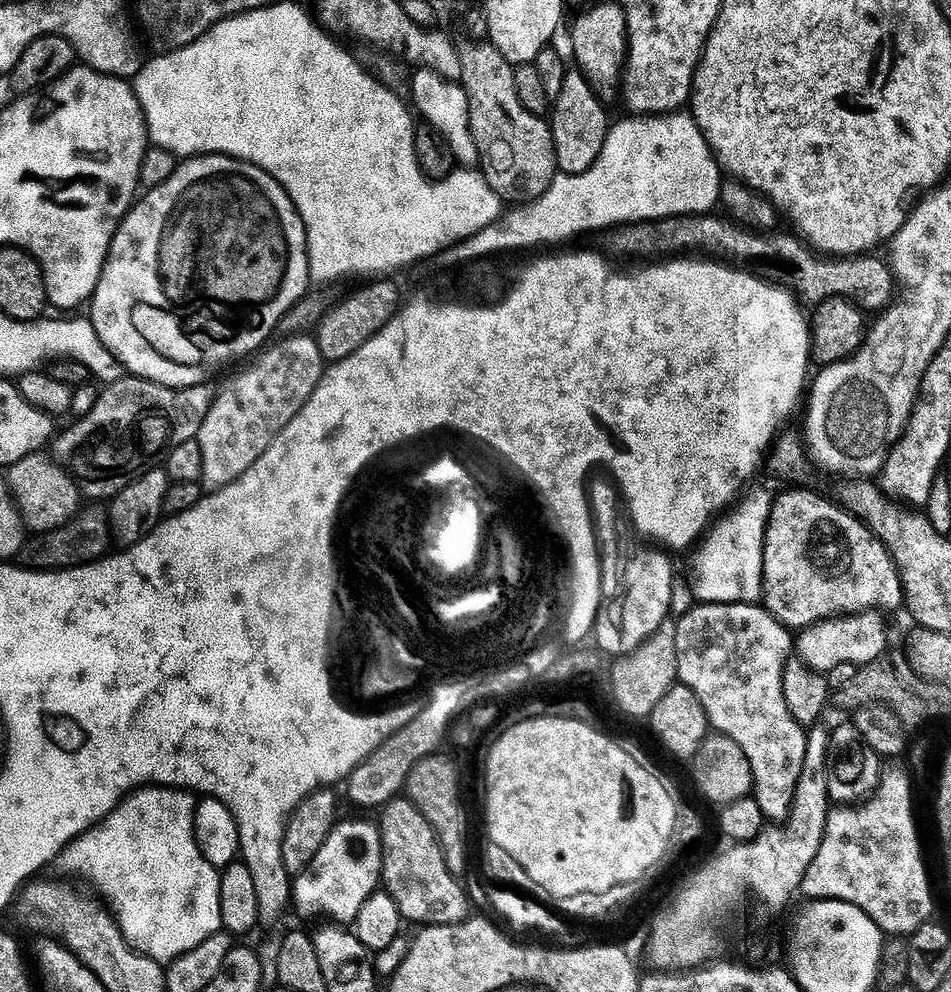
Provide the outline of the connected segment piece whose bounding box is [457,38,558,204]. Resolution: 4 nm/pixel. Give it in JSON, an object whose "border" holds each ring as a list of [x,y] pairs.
{"border":[[[465,39],[457,41],[463,66],[460,82],[468,96],[471,132],[475,134],[479,150],[480,170],[502,200],[512,204],[536,200],[545,194],[558,175],[551,125],[521,105],[515,67],[502,52],[488,40]]]}

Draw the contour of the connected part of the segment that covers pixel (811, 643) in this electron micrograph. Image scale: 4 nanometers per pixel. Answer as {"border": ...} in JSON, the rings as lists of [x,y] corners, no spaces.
{"border":[[[862,612],[854,616],[824,620],[805,629],[796,640],[799,661],[813,672],[831,674],[842,665],[864,667],[876,660],[890,645],[885,617],[878,612]]]}

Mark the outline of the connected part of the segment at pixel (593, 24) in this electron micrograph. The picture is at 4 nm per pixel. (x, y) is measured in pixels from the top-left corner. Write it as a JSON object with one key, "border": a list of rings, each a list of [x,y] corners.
{"border":[[[623,3],[600,4],[589,12],[584,12],[572,24],[572,52],[576,55],[575,67],[583,71],[584,77],[592,84],[596,95],[604,98],[607,92],[612,92],[622,80],[622,73],[628,58],[628,19],[624,13]]]}

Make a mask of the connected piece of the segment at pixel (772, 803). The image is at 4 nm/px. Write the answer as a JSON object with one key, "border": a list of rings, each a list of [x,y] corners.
{"border":[[[697,603],[692,609],[679,617],[675,621],[677,626],[677,674],[679,683],[685,684],[690,690],[694,690],[694,694],[702,702],[702,706],[708,715],[709,725],[719,735],[726,736],[733,740],[745,752],[746,758],[750,762],[750,770],[753,772],[754,799],[758,802],[758,806],[762,806],[762,814],[765,821],[768,822],[784,822],[789,819],[792,812],[792,804],[795,802],[796,787],[799,784],[800,775],[803,772],[803,764],[806,762],[808,732],[806,728],[798,723],[791,714],[787,706],[786,694],[783,693],[784,671],[789,661],[794,656],[794,636],[789,629],[783,624],[776,622],[776,619],[769,614],[768,609],[755,604],[701,604]]]}

